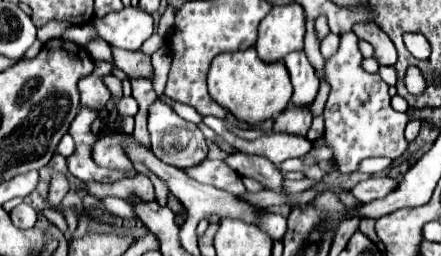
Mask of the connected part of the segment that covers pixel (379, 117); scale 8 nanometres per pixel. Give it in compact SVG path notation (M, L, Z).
M352 31L340 35L338 51L324 61L324 79L330 85L330 95L324 107L324 141L334 151L332 161L340 173L358 171L360 161L368 157L398 159L408 147L408 141L404 139L408 115L390 107L388 85L380 75L366 73L360 63L362 55L358 51L358 37Z

